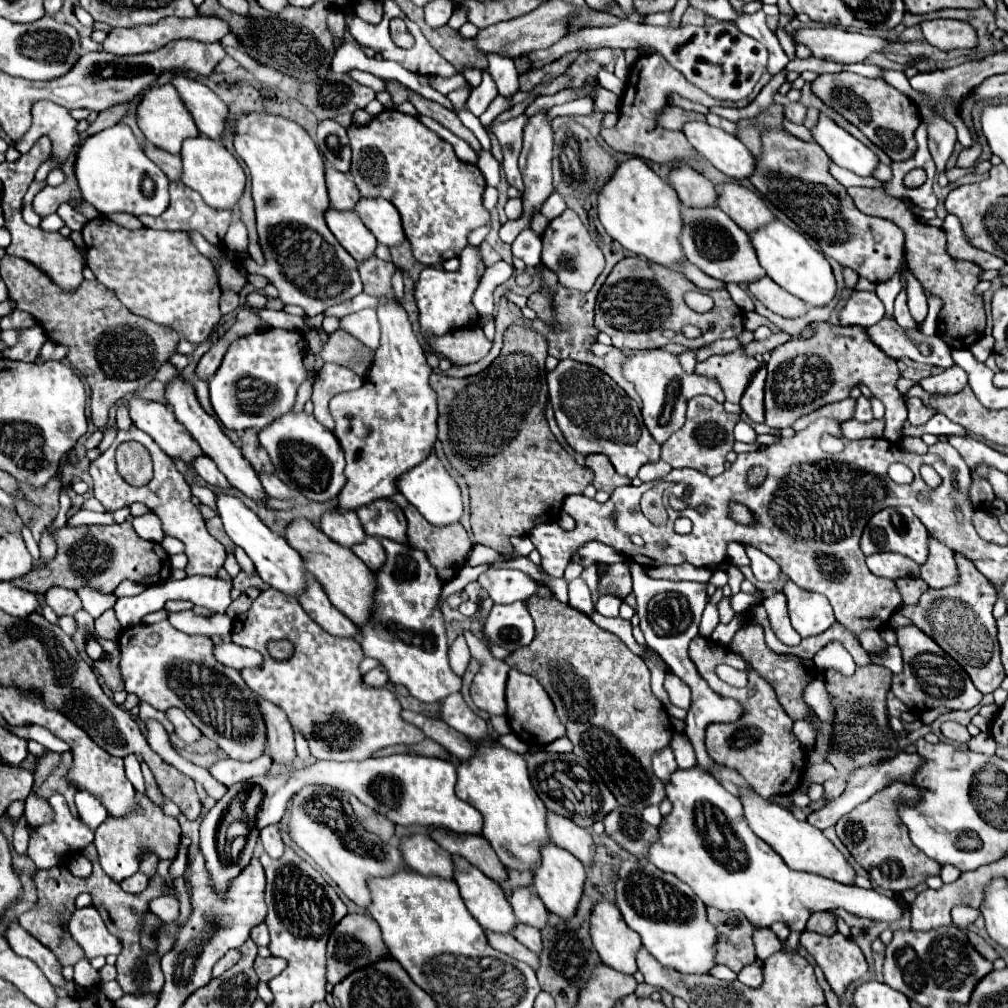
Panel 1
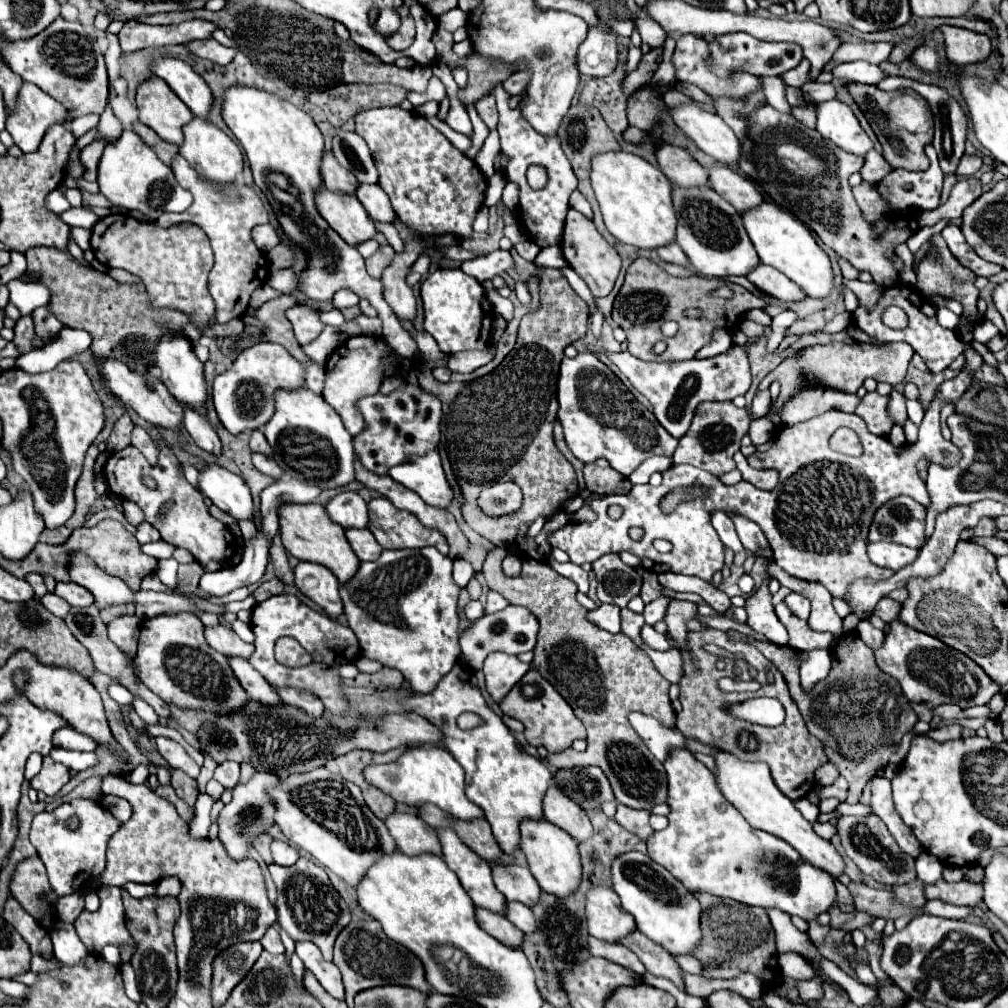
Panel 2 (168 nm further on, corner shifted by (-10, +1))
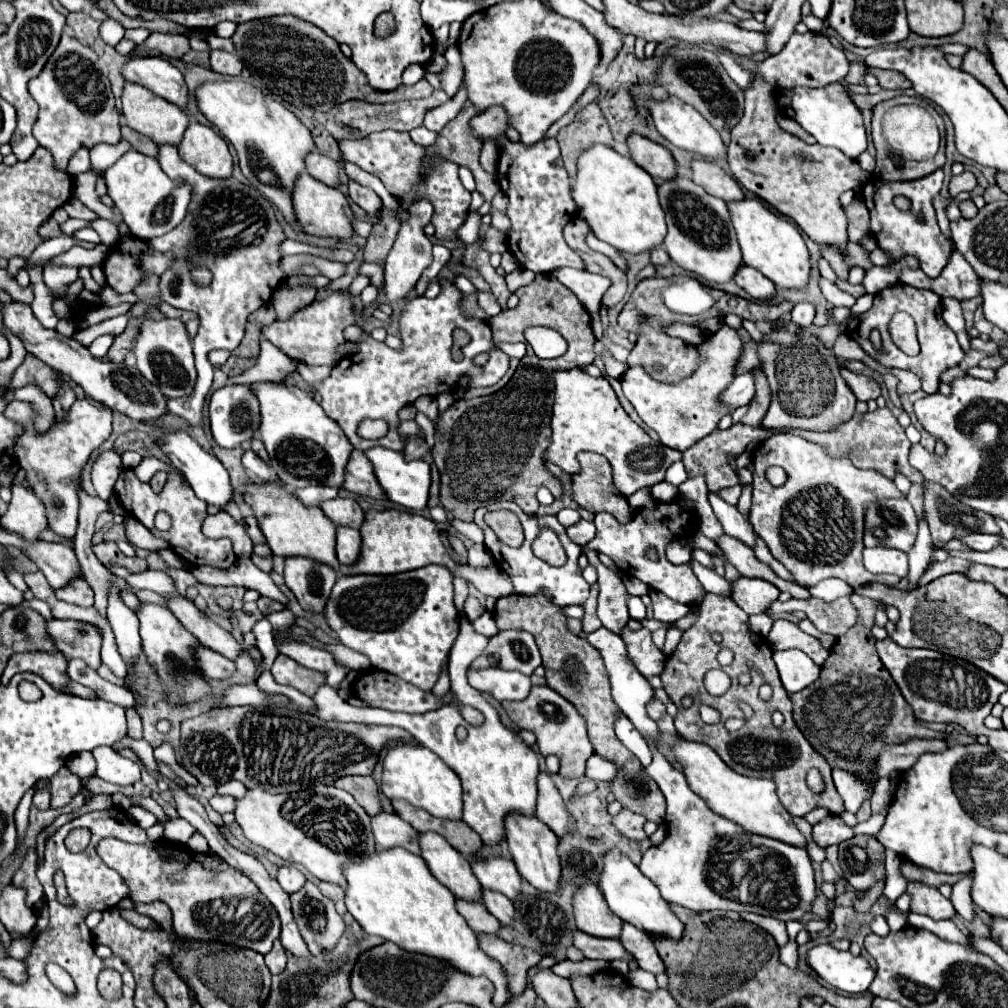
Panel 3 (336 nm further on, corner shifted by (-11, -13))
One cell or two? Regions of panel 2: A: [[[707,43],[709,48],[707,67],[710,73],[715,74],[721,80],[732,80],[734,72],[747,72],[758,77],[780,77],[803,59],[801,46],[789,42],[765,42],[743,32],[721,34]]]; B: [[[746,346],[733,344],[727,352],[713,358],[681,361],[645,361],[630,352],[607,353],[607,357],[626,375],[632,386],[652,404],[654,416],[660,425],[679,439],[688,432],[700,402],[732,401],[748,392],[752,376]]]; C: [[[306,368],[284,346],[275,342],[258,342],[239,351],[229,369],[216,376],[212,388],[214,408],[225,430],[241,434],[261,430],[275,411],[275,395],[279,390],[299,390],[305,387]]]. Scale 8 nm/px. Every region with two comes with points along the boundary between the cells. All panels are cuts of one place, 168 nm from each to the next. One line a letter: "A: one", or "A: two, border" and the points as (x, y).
A: one
B: one
C: one

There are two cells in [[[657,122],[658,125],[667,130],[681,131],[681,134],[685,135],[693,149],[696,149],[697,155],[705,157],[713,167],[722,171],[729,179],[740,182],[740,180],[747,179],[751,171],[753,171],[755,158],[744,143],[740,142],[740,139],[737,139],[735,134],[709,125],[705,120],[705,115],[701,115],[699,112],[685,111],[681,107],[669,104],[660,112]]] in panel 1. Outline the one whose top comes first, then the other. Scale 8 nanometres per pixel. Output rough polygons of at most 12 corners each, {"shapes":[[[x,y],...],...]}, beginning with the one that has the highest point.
{"shapes":[[[666,105],[658,125],[681,131],[683,123],[705,120],[705,115]],[[706,120],[683,123],[697,155],[731,180],[747,179],[755,158],[735,134]]]}

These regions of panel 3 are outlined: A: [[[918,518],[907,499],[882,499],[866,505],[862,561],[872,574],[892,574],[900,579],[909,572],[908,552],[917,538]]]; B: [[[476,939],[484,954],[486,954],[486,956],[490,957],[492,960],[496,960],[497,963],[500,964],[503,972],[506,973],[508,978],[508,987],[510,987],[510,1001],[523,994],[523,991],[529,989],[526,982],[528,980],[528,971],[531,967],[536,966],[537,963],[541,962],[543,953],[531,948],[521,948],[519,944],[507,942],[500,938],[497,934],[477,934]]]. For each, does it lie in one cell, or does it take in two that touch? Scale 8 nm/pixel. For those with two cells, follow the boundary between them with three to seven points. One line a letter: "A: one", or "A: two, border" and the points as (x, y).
A: two, border (864, 547), (881, 545), (902, 550), (906, 553)
B: one

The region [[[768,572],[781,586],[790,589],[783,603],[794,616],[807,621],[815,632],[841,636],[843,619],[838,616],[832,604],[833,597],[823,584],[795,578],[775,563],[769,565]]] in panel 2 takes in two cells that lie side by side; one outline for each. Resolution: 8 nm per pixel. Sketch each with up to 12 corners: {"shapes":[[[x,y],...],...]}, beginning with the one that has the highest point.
{"shapes":[[[775,563],[768,572],[809,600],[811,630],[841,636],[843,619],[823,584],[795,578]],[[791,592],[783,603],[794,616],[808,621],[811,605]]]}

